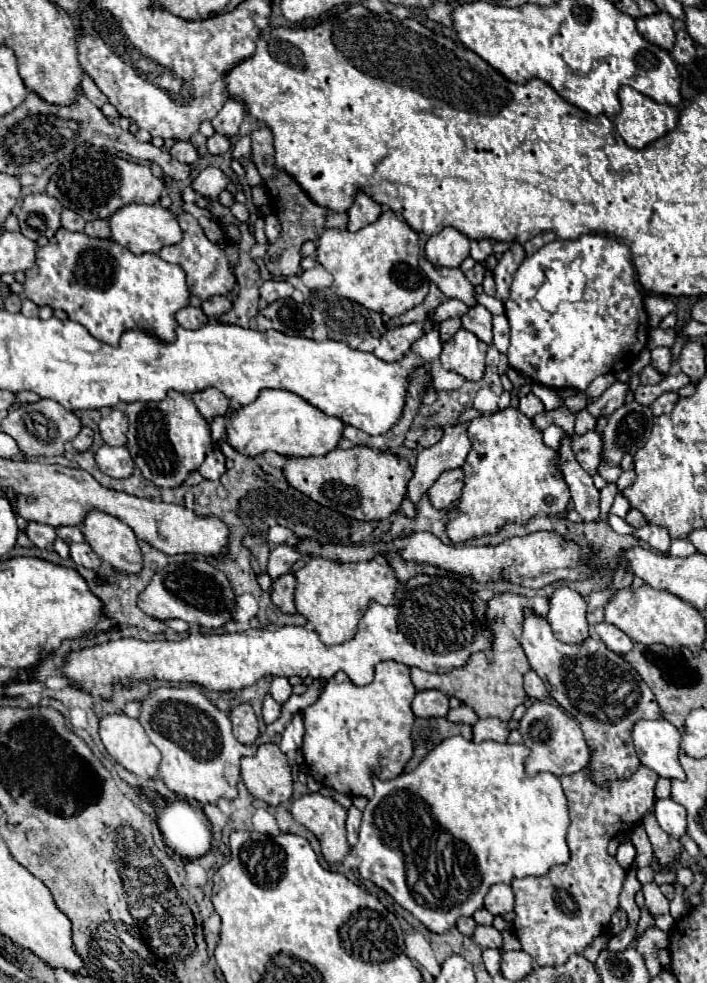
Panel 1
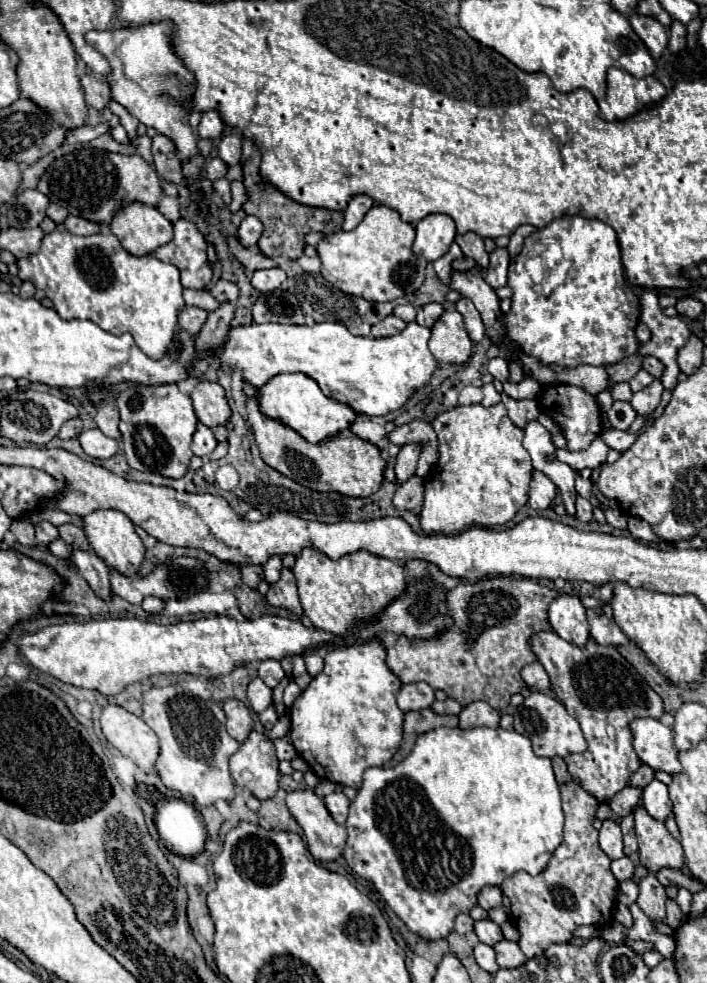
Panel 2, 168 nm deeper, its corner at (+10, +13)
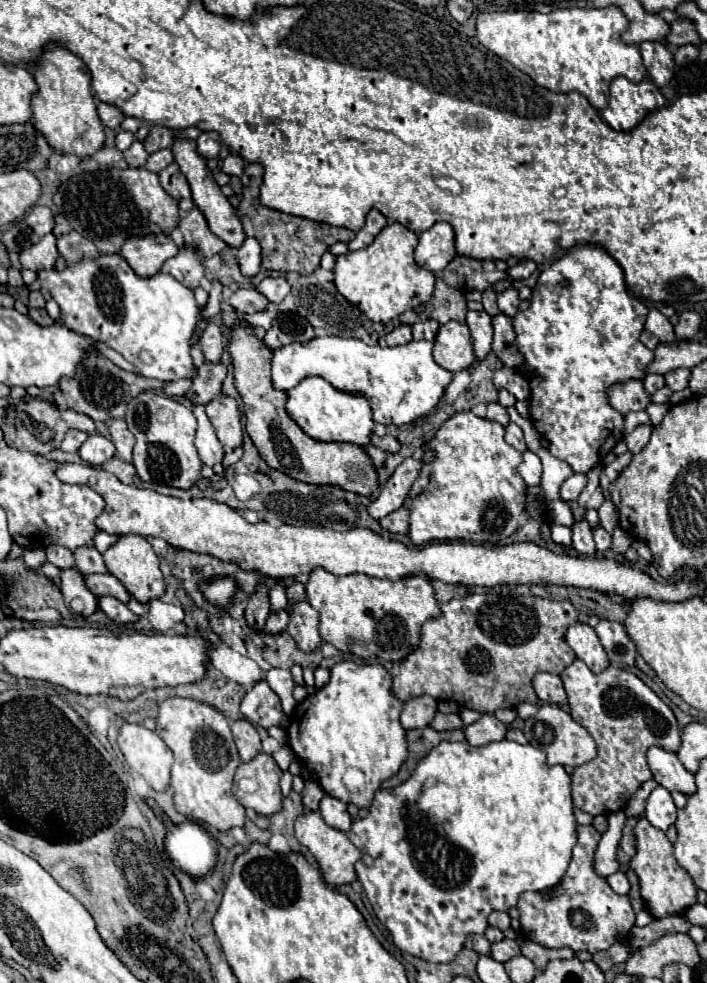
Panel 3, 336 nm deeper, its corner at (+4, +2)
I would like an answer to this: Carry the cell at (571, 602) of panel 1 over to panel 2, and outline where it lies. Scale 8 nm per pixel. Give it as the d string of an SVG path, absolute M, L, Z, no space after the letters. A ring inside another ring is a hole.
M559 594L549 604L549 624L563 640L583 646L589 640L585 608L575 594Z

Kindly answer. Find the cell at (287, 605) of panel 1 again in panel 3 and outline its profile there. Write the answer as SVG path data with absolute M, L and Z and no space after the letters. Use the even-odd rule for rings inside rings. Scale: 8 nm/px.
M307 601L293 603L291 623L289 623L287 633L295 637L297 647L303 649L305 653L319 649L319 645L323 643L319 635L319 613Z

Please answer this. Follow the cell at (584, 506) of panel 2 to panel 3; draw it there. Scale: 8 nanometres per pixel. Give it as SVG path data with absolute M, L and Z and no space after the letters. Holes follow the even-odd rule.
M597 527L597 529L593 531L593 535L595 535L597 551L605 551L605 549L609 549L609 547L611 547L611 535L609 535L603 527Z

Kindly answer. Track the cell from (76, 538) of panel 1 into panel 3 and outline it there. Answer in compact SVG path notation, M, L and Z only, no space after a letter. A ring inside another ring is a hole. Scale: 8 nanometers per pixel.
M79 547L79 549L73 551L73 555L75 555L77 569L83 575L89 575L89 573L105 573L107 571L107 567L103 563L103 555L95 547Z

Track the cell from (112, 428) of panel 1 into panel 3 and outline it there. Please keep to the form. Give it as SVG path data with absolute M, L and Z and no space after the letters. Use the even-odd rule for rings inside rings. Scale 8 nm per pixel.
M113 419L109 425L111 431L111 441L115 445L115 455L123 461L131 463L131 453L133 453L133 445L135 445L135 437L133 433L127 429L127 423L123 419Z

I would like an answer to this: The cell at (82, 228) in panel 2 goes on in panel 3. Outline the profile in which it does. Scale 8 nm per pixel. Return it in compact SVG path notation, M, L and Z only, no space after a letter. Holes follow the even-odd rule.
M77 231L61 235L57 239L57 249L67 265L73 265L75 261L83 261L83 257L99 257L97 247Z

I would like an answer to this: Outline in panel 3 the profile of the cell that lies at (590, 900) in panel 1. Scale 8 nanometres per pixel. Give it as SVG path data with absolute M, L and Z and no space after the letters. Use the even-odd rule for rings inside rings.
M589 825L577 827L577 845L573 849L571 865L561 881L561 887L549 897L545 891L541 893L523 893L519 899L519 923L523 935L543 947L561 949L569 947L573 951L589 951L597 953L609 949L615 941L625 943L629 939L629 931L635 925L635 913L625 895L617 895L605 879L597 877L593 871L593 855L599 843L599 833Z

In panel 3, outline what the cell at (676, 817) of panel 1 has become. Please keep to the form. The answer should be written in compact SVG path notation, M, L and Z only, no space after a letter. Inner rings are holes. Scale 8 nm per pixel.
M655 787L647 799L645 807L645 817L649 823L661 831L667 831L669 825L675 823L677 819L677 807L671 799L671 793L665 787Z

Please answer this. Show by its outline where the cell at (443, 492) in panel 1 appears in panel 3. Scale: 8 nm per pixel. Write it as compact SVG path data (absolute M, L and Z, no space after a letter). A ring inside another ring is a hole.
M401 507L401 509L389 513L387 517L379 519L379 525L381 525L381 529L385 529L389 533L401 533L401 535L405 535L407 529L409 529L409 513L407 513L407 509Z

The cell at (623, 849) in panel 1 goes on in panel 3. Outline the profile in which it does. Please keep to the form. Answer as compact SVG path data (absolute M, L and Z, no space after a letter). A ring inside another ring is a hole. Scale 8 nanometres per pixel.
M617 811L609 815L609 829L603 833L597 851L595 851L595 873L613 873L613 871L603 871L603 867L619 867L617 863L617 849L619 849L619 839L621 839L621 829L625 823L625 813Z

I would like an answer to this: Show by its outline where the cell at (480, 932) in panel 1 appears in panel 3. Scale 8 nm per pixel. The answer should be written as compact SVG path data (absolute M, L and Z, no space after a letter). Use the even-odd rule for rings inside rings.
M503 939L503 941L497 941L497 943L491 945L491 957L499 963L505 963L505 961L517 957L517 955L521 955L521 949L511 939Z

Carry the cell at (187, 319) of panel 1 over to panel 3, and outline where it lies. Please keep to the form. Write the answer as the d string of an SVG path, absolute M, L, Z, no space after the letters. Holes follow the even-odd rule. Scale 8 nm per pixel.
M209 323L209 327L205 329L203 337L201 337L201 347L205 353L205 359L211 363L221 363L223 359L223 335L221 335L221 327L217 323Z

